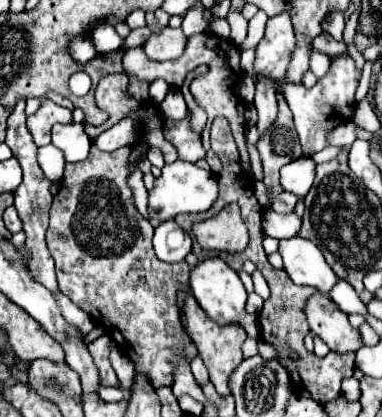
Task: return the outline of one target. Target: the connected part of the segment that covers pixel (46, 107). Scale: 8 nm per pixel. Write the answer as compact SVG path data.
M47 100L33 116L27 118L27 128L37 146L51 144L51 128L57 122L63 122L63 124L71 122L71 110L61 108L51 100Z

